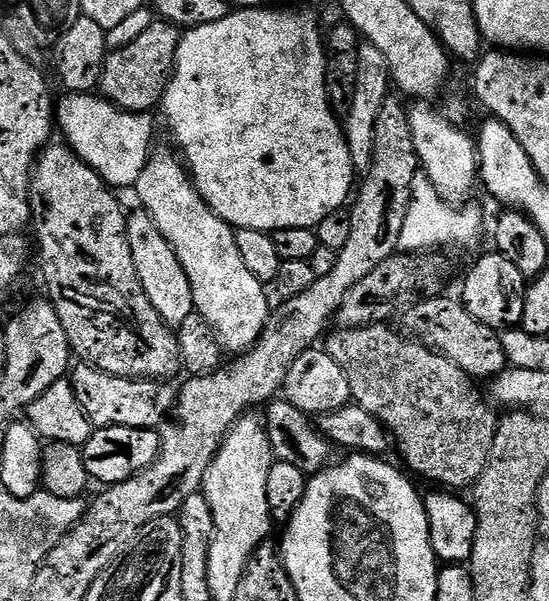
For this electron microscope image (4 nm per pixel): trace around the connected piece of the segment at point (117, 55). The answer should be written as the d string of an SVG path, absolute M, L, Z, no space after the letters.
M156 21L150 27L145 27L130 43L122 45L118 51L110 50L105 56L105 64L101 70L101 81L99 91L109 102L120 107L122 111L131 111L134 113L149 113L153 106L160 104L165 97L165 91L169 88L169 79L173 75L175 66L175 57L179 49L182 28L176 27L173 23Z

